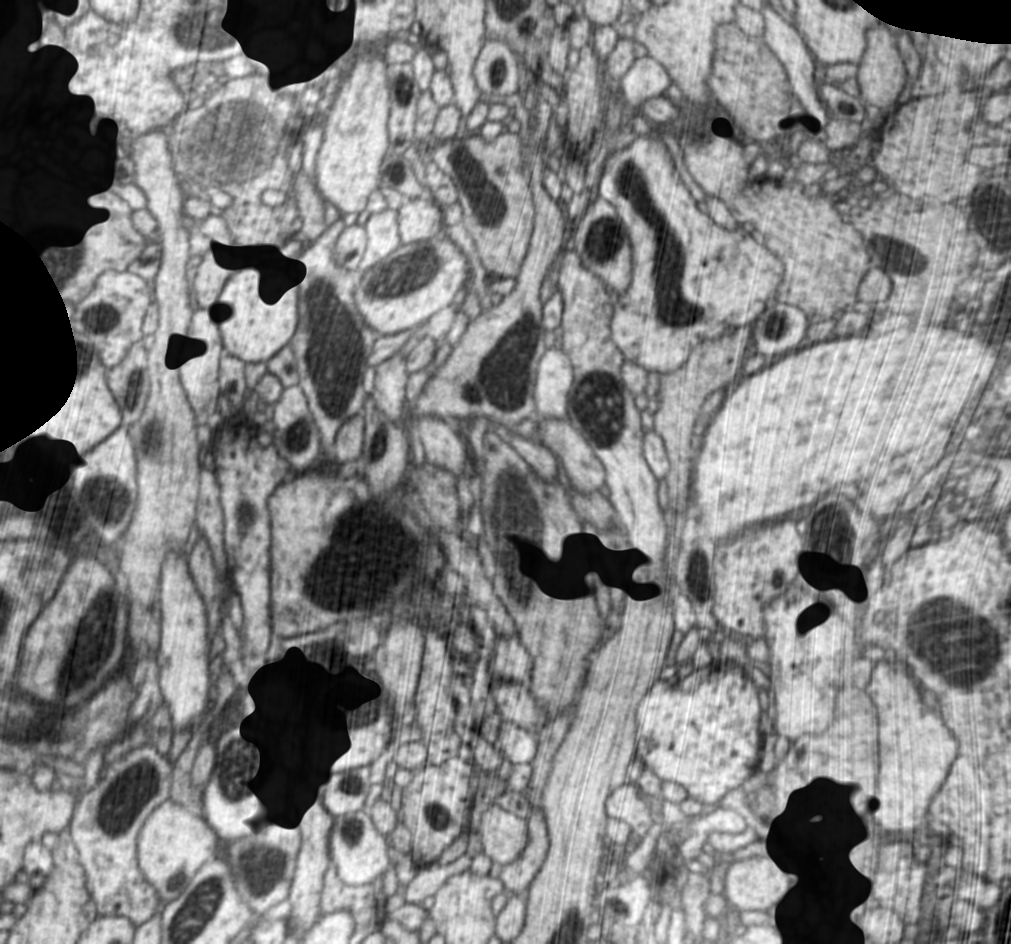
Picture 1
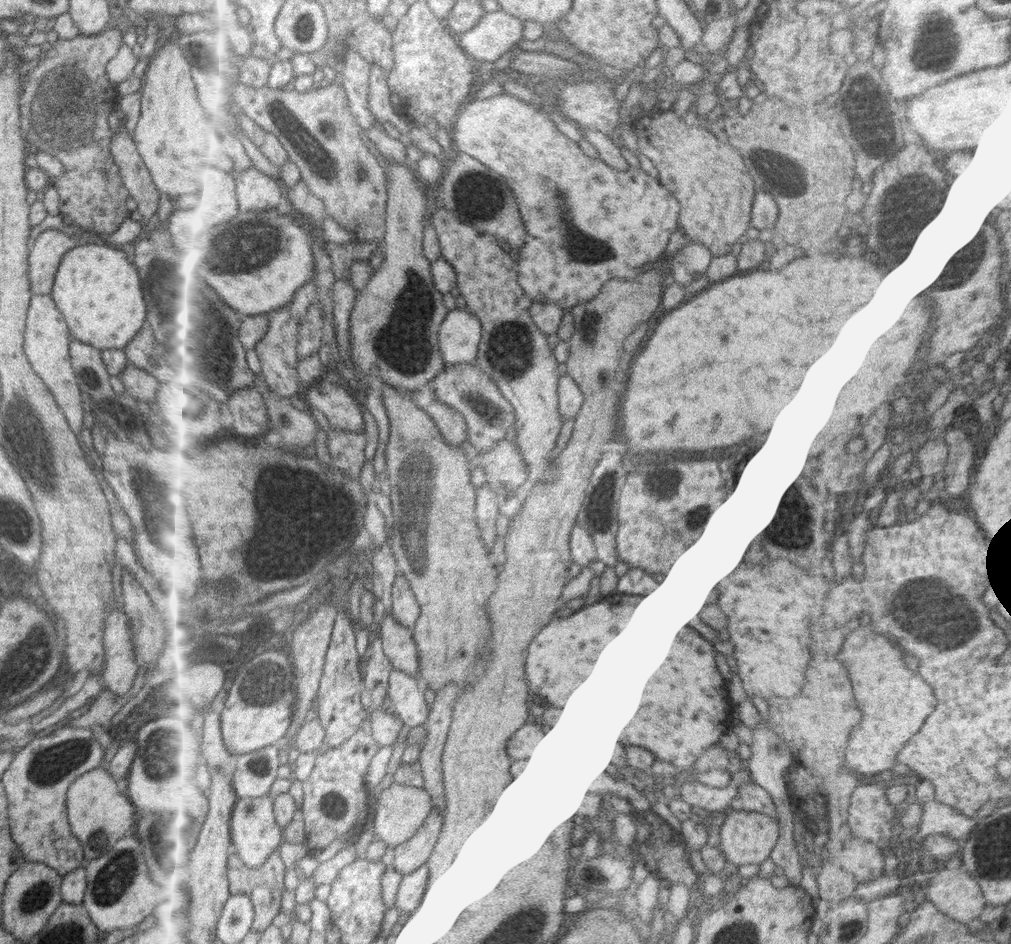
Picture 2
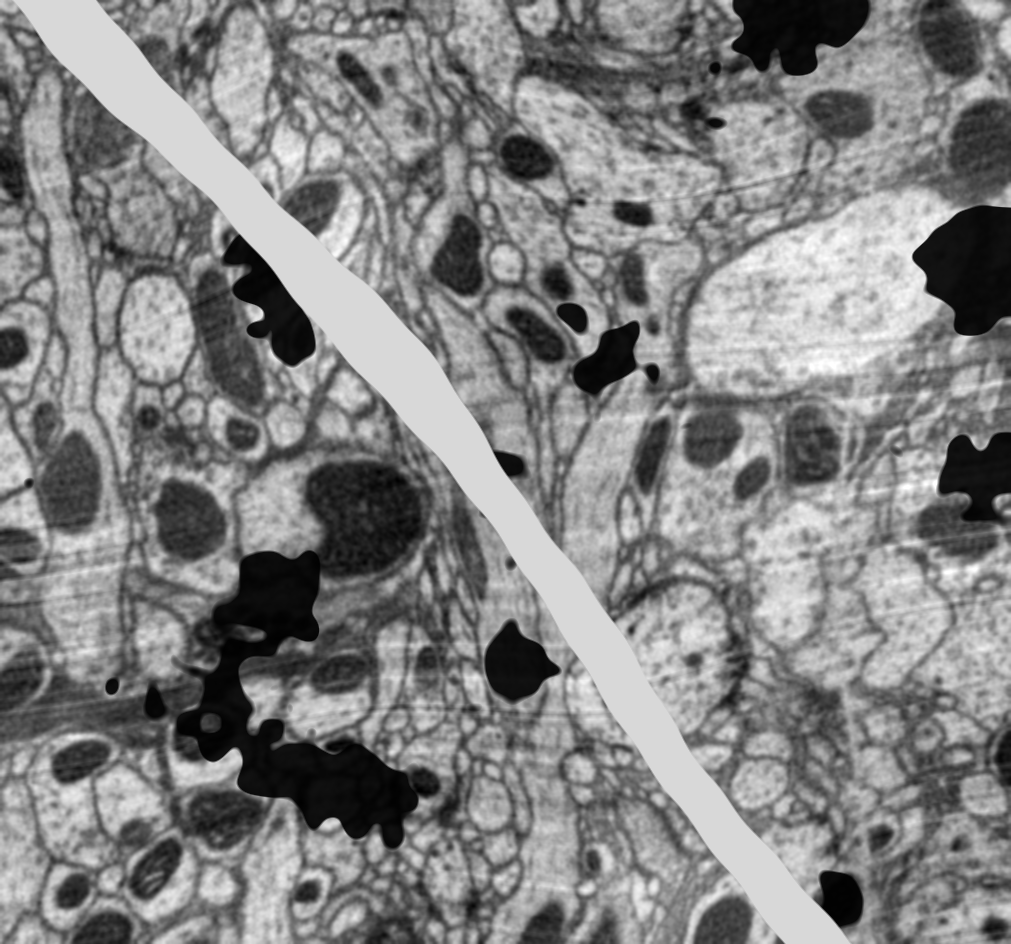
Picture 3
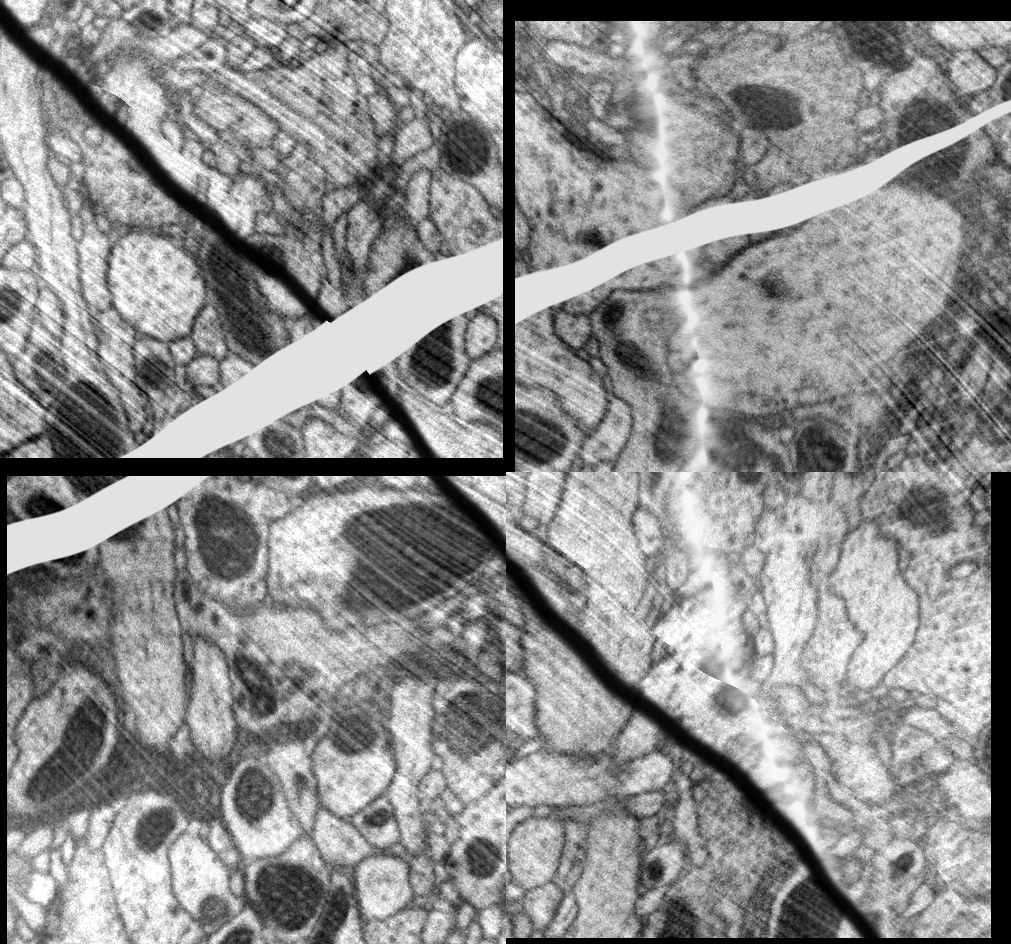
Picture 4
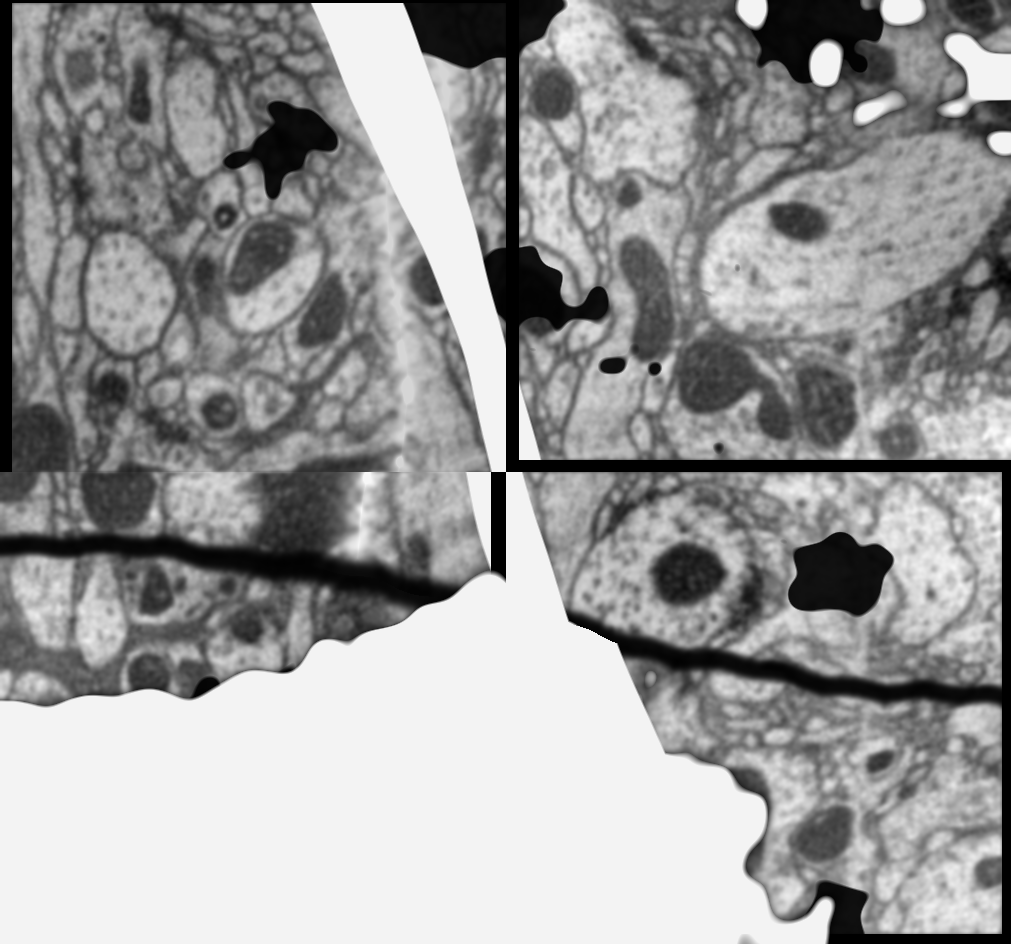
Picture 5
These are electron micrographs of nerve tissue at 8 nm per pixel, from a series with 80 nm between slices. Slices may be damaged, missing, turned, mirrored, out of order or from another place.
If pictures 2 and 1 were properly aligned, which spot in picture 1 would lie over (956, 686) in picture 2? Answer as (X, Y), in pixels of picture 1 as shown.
(978, 727)

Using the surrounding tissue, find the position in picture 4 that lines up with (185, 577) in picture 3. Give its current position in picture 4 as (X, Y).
(222, 600)

